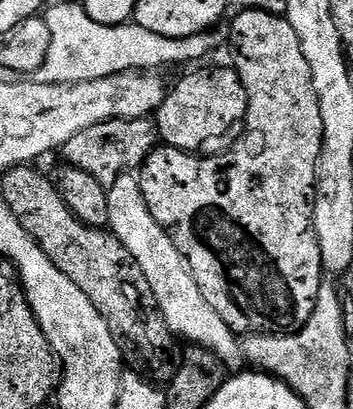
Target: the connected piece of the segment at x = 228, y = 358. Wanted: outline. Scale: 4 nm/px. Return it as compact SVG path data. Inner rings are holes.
M132 172L118 176L118 180L114 180L114 184L108 187L108 203L108 226L116 238L126 244L130 256L134 256L146 280L150 280L150 292L154 292L154 300L158 300L158 308L166 320L168 331L177 339L185 338L185 343L208 349L225 367L238 365L241 339L235 330L228 327L226 320L222 320L222 316L218 316L218 312L206 304L206 296L202 296L202 288L198 288L198 280L194 280L190 264L182 252L178 252L174 240L170 240L158 220L150 216L139 177Z

